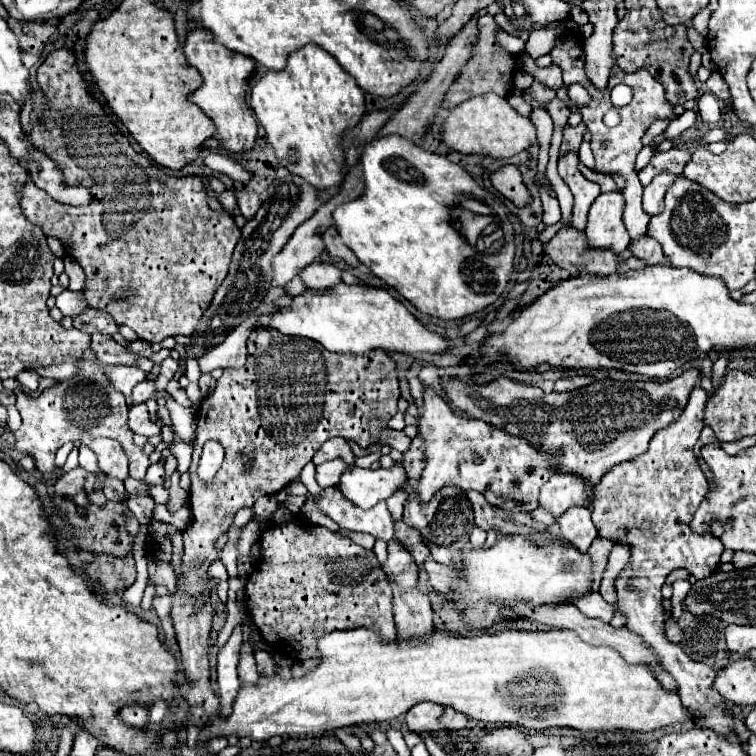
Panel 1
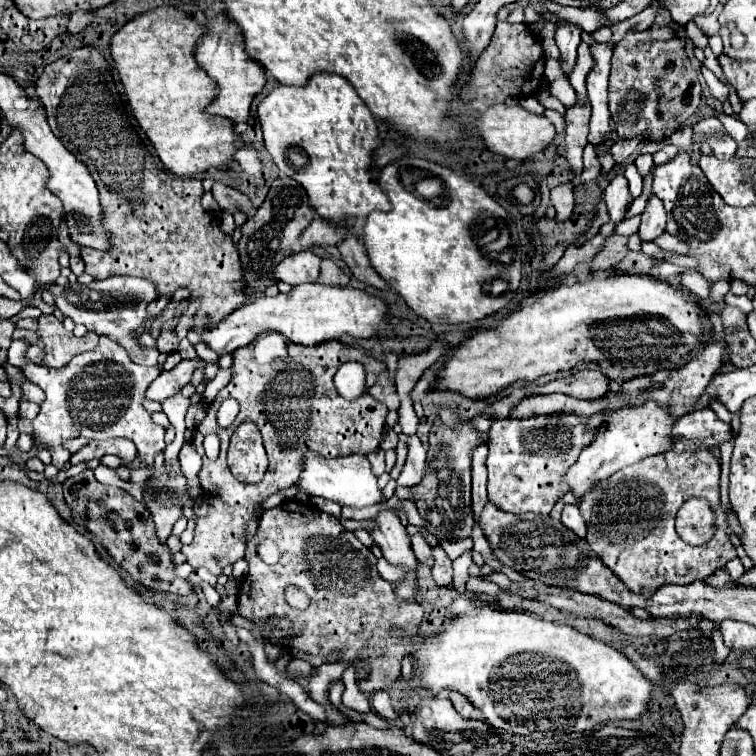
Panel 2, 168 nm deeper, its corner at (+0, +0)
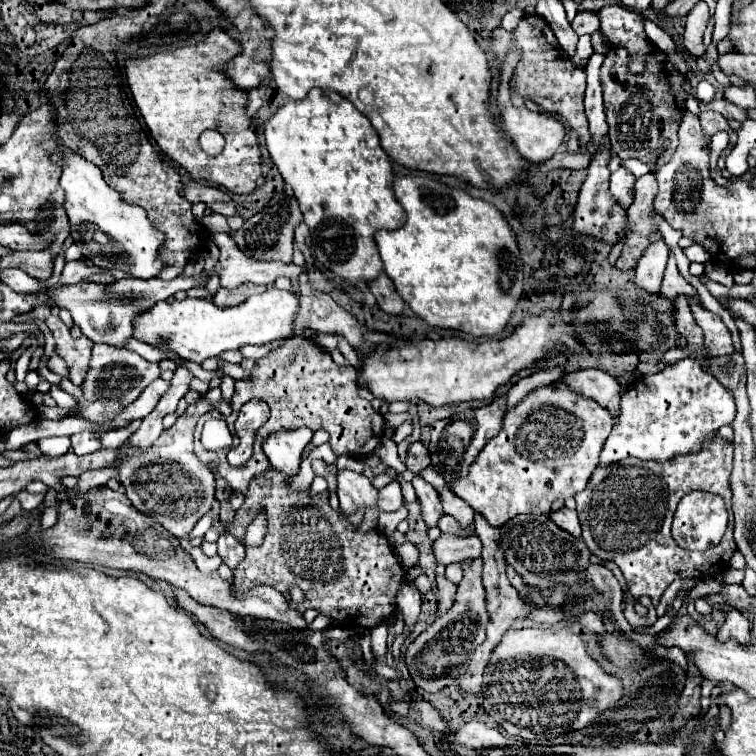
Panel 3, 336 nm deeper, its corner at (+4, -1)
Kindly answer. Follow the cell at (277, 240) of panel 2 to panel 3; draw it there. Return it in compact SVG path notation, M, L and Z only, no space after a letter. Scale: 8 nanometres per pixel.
M275 193L269 205L261 213L245 221L243 227L233 235L233 239L237 247L243 249L243 253L247 253L253 259L273 261L277 257L283 257L283 263L287 263L293 253L293 231L295 231L295 225L299 225L301 221L303 217L301 217L297 201L289 199L285 193Z

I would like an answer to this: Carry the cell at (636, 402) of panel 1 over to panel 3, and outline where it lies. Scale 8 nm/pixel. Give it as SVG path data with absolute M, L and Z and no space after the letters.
M691 303L691 313L697 321L697 325L705 333L705 345L711 355L731 355L733 353L733 341L727 325L721 321L719 315L703 309L699 303Z

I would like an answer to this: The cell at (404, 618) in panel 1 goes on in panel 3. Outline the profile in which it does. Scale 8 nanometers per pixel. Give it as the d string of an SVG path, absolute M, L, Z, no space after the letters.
M335 469L335 475L337 475L339 503L345 513L377 507L377 489L365 475L355 473L351 469L341 469L341 471Z

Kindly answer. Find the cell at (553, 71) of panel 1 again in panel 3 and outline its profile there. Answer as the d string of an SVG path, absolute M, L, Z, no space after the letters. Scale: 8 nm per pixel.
M579 11L571 25L573 25L573 29L575 29L577 35L595 33L595 31L599 31L599 27L601 27L599 13L597 13L597 11Z

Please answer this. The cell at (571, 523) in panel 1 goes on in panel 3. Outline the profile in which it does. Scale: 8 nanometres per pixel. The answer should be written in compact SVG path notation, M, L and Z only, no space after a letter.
M561 507L559 511L551 513L549 519L551 519L559 529L571 533L573 537L579 537L579 535L581 535L581 527L579 527L579 519L577 519L577 511L567 509L567 507Z

